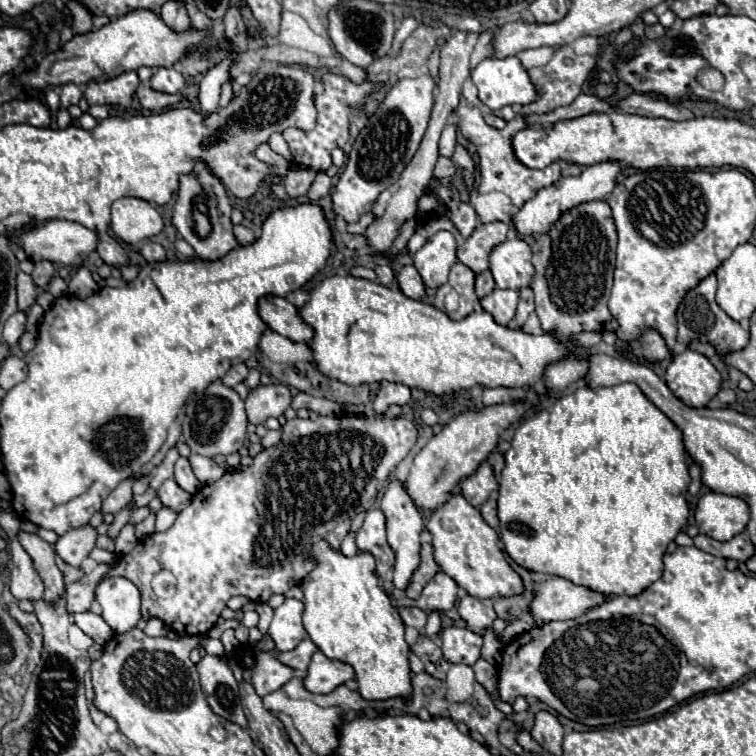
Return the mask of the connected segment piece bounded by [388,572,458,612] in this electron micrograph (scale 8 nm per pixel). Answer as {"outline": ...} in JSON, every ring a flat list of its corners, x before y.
{"outline":[[438,572,432,582,426,584,420,600,410,600,408,597,404,596,400,600,397,600,390,596,393,606,405,606,422,608,424,612,432,612,432,610,450,610,454,604,456,604,456,592,458,592,458,584,444,572]]}

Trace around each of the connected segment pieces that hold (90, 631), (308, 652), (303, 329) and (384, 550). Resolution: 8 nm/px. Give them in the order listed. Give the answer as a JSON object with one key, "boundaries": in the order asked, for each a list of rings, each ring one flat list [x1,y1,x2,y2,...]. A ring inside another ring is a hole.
{"boundaries":[[[94,612,74,614,74,622,76,622,76,626,78,626,84,634,88,634,88,636,90,636,94,642,98,642,100,646,104,646,104,644,114,636,112,628,104,622,104,618,98,616,98,614,94,614]],[[306,638,306,640,302,640,294,650,290,650,290,652,280,652,278,656,280,656,280,660,282,660,284,664,288,664,288,666,292,666,292,668,296,668,296,670,306,670,308,664,310,664,312,654,314,654,316,650,318,650,318,646,316,646,310,638]],[[264,296,258,302,258,314,274,332,294,340,294,342,310,342,314,336,312,328,304,324,298,316,298,308,292,306,286,298,280,296]],[[368,510,366,520,356,536,358,550,368,550,376,558,376,570,382,576,394,566,394,550,386,540,386,516,382,510]]]}

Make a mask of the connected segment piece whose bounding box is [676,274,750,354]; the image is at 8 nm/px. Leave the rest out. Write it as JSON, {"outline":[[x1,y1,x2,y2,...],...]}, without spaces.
{"outline":[[710,274,706,276,696,288,692,288,682,304,678,306,678,312,676,312,676,318,678,318,678,342,680,344,688,344,692,338,698,338,702,342,710,342,718,348,720,354,726,354,726,352,734,352,734,350,740,350,748,344,748,330,744,330,736,320,732,320,716,302,716,288,718,288,718,282,716,282,716,274]]}

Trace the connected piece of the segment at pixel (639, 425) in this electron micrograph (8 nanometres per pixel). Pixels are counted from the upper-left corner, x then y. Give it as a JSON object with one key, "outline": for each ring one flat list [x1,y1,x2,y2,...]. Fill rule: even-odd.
{"outline":[[616,384,608,388,590,388,582,386,574,392,558,398,552,406,544,408,532,418,522,420,522,424,516,428,514,440,506,456,506,468,500,476,500,496,498,496,498,516,500,516,500,532,502,542,508,552,508,556,532,570,532,572,546,572,560,578,566,578,574,584,592,588,594,592,602,594,616,594,616,596,638,596,642,590,646,590,652,582,656,582,662,576,662,556,666,552,666,546,676,538,676,534,686,526,688,520,688,502,686,502,686,490,690,484,688,466,686,466,686,450,682,432,672,424,672,420,660,412,636,384]]}

